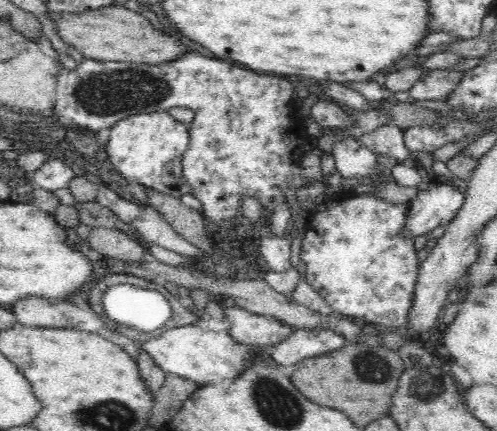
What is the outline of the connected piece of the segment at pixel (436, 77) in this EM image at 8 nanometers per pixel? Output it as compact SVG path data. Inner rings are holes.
M436 69L425 76L422 82L415 84L406 93L406 96L415 100L446 101L464 80L464 77L465 71L462 70Z

